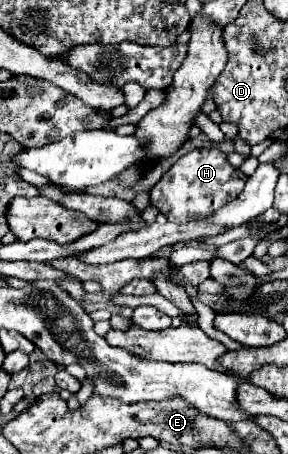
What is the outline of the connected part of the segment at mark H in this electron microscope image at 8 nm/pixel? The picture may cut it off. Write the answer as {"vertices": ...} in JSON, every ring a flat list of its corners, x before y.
{"vertices":[[217,147,195,149,183,155,151,189,151,203,157,207,171,223,189,223,209,217,219,207,237,199,243,191,247,175,241,169,235,169,223,151]]}

